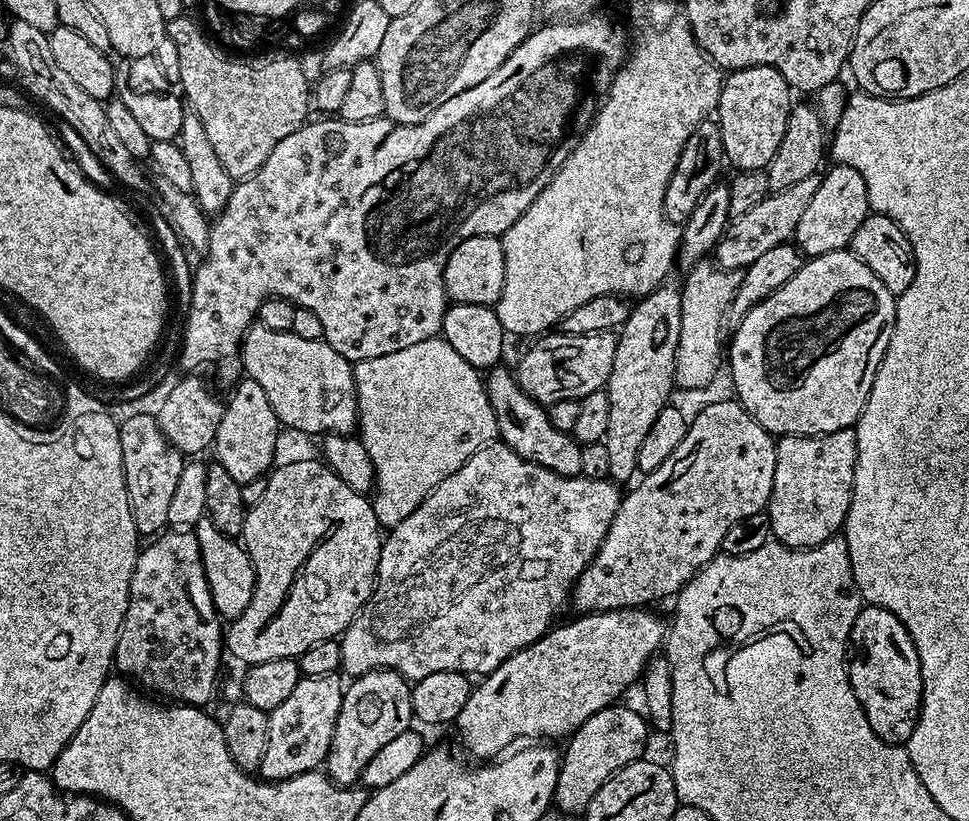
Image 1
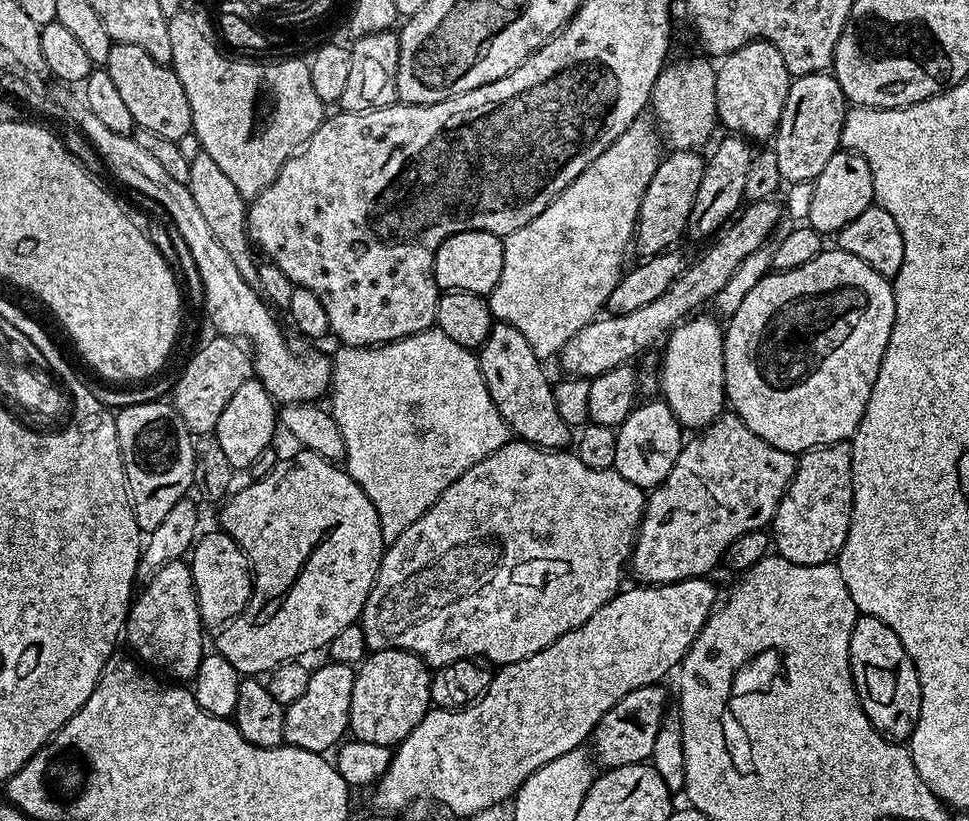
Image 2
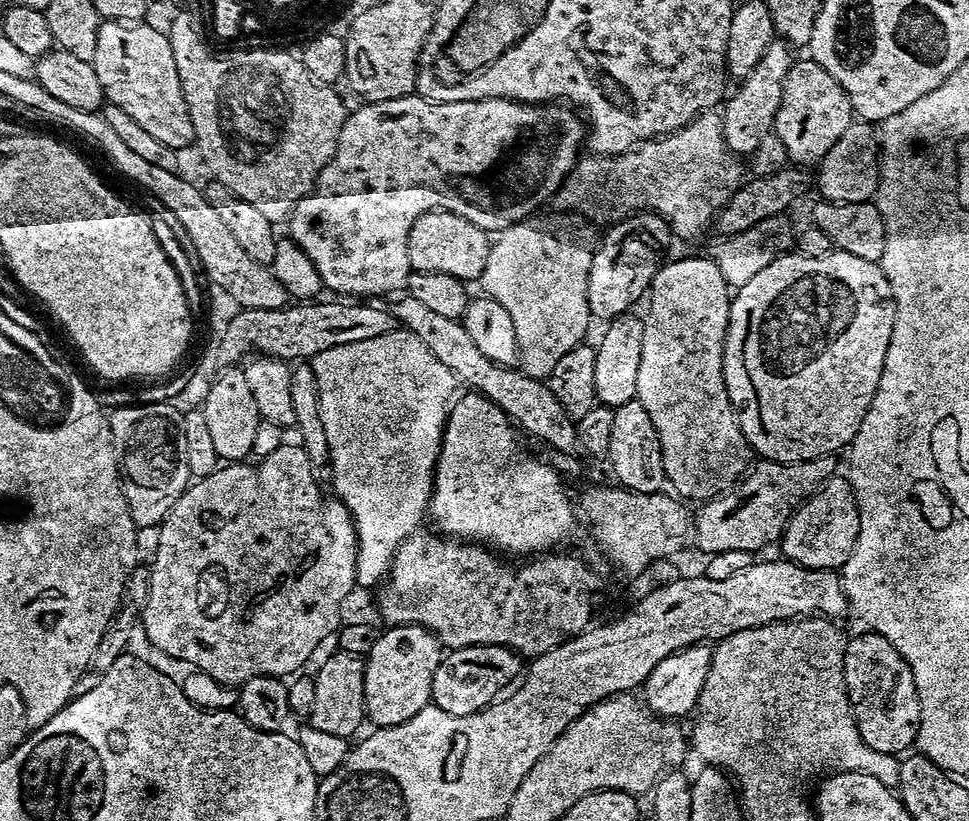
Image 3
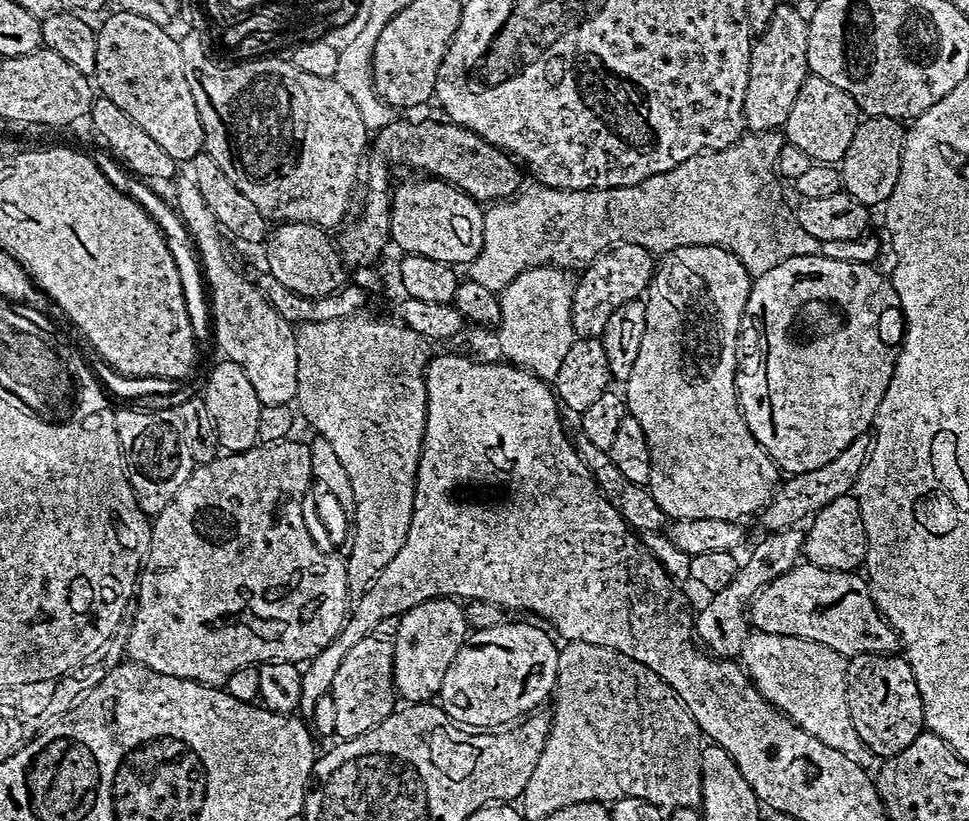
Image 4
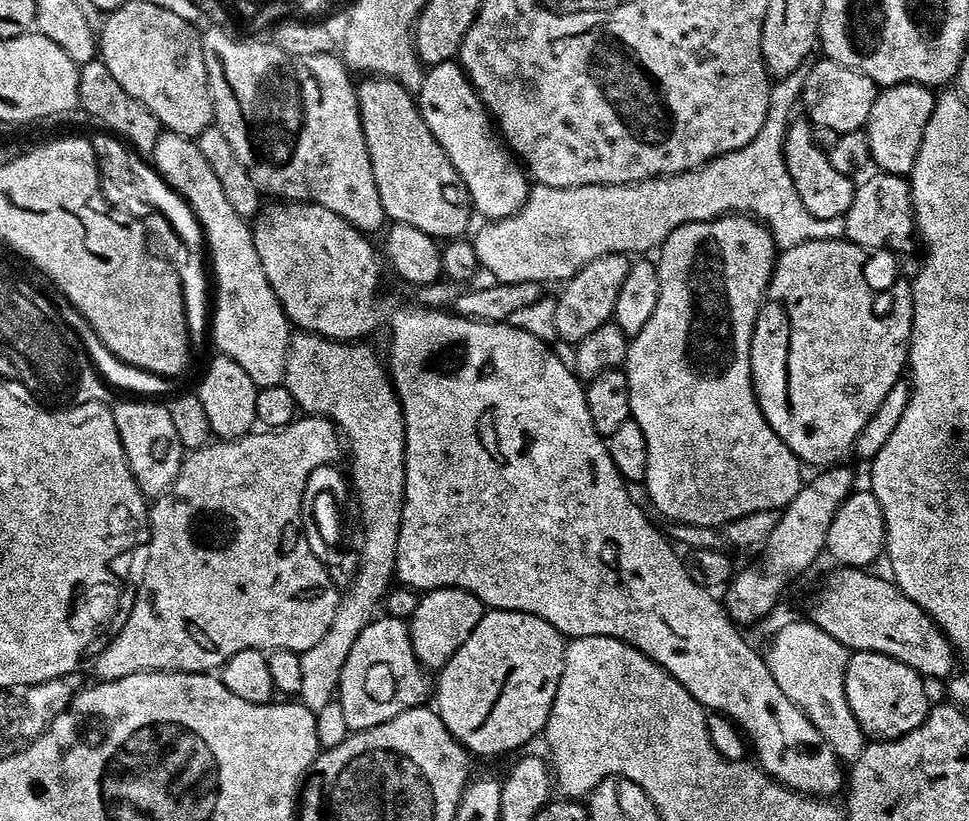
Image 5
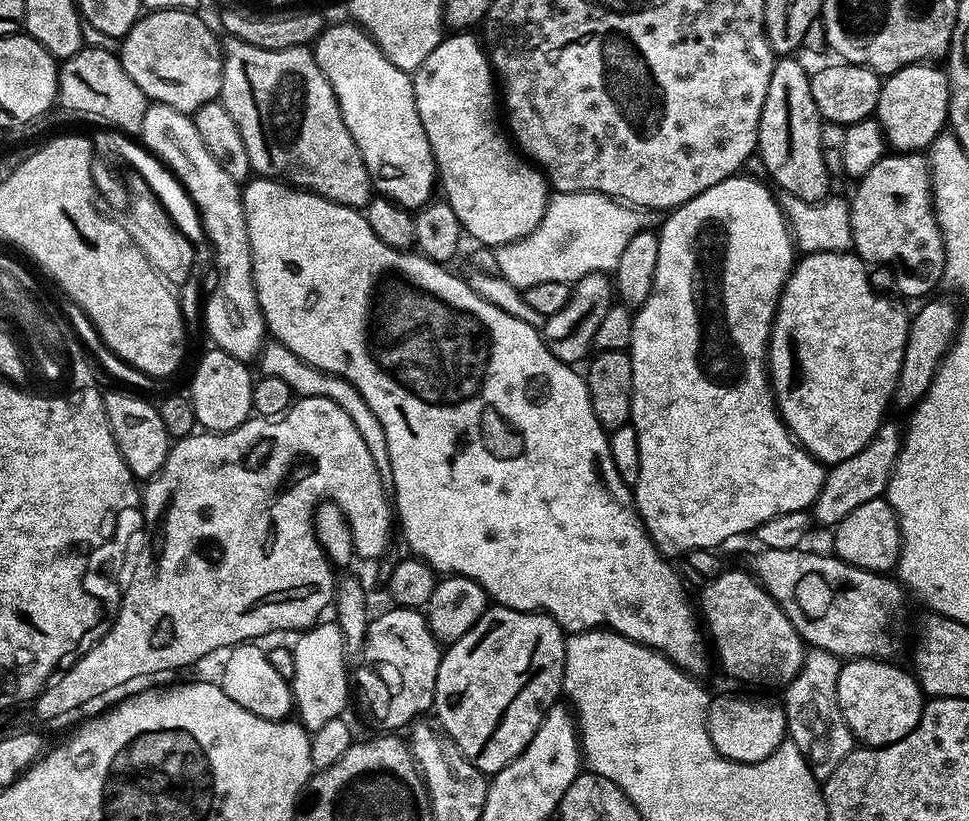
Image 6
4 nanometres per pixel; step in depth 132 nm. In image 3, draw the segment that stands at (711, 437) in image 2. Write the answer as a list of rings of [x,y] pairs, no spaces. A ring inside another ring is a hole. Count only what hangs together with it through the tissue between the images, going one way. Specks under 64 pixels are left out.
[[[835,455],[819,456],[793,464],[757,459],[739,483],[697,507],[700,508],[694,512],[694,540],[696,536],[697,546],[704,554],[726,550],[746,550],[756,554],[767,544],[775,545],[783,536],[788,519],[795,514],[802,501],[809,500],[831,476],[837,475],[836,459]]]

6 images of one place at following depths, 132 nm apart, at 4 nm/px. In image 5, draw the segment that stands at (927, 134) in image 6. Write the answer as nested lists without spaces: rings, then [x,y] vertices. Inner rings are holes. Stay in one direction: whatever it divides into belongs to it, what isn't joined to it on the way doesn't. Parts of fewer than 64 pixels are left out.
[[[896,84],[877,95],[874,105],[870,106],[864,133],[869,157],[879,171],[888,172],[897,178],[909,175],[919,152],[927,120],[931,118],[936,102],[937,97],[919,84]]]

